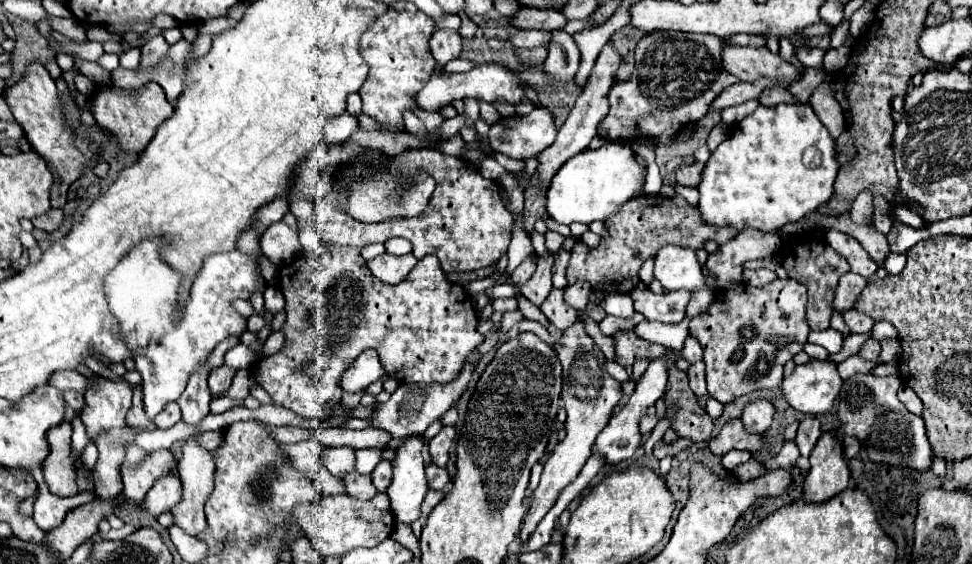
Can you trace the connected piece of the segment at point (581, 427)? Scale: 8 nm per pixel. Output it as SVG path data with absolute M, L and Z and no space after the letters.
M576 319L574 325L564 329L560 339L566 339L566 341L562 341L558 345L554 343L554 349L556 349L558 359L560 359L560 363L564 367L562 399L564 399L564 407L568 411L566 439L556 445L554 453L544 463L544 473L542 473L540 485L536 487L536 491L532 495L530 509L528 509L528 513L524 517L524 523L520 527L518 539L522 543L526 539L530 539L532 531L536 529L540 519L550 511L550 507L554 505L560 491L578 477L578 473L584 467L586 459L592 455L592 443L596 441L598 433L608 425L608 421L612 417L612 411L614 411L614 407L618 405L618 401L622 397L622 385L608 375L606 357L598 349L598 345L594 343L594 339L586 333L586 329L582 325L582 319Z

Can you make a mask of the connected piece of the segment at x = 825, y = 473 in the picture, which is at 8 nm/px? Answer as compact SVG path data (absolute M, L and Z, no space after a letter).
M824 433L810 455L810 471L804 479L804 501L824 503L844 491L848 481L850 471L842 457L842 443L834 433Z

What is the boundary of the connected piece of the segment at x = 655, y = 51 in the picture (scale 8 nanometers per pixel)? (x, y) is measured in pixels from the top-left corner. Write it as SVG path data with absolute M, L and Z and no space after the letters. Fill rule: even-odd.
M676 31L652 33L636 47L636 67L632 77L610 89L610 113L600 123L598 135L606 141L620 141L626 145L630 145L632 139L650 139L656 147L670 145L688 121L704 117L708 105L722 89L736 81L738 77L726 73L722 65L722 41L718 37ZM684 75L688 75L688 81ZM682 89L684 97L676 97Z

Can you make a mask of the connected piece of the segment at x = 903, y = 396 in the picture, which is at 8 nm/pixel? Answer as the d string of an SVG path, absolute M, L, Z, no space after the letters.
M902 385L902 387L898 389L898 399L902 401L902 405L904 405L910 413L916 413L916 415L922 413L922 401L920 401L920 397L918 397L908 385Z

